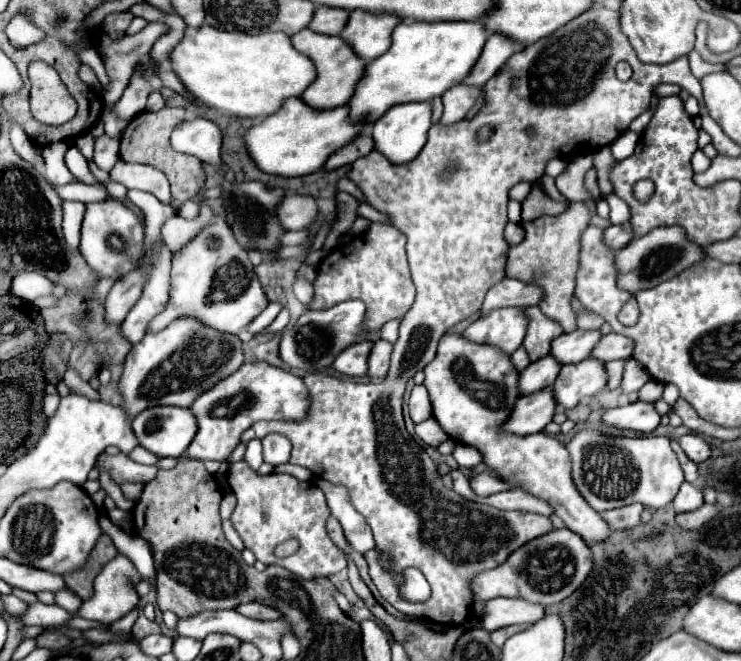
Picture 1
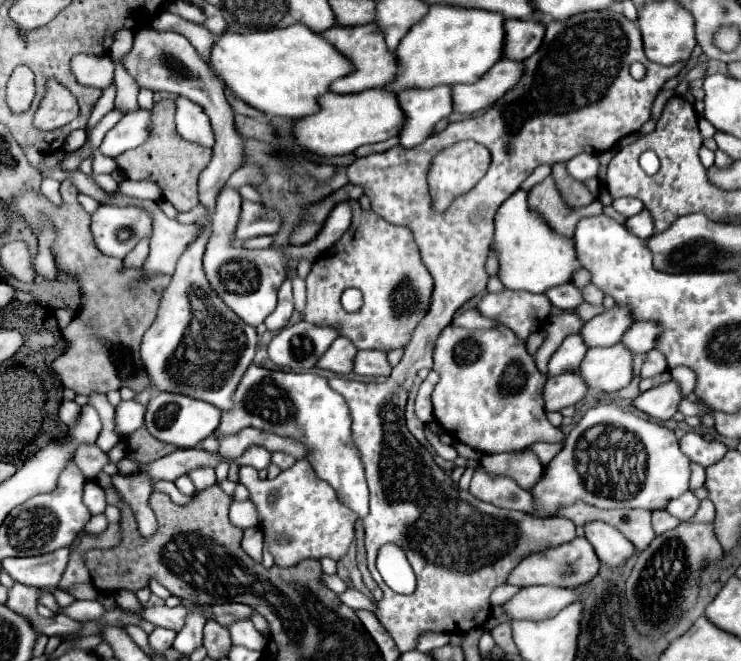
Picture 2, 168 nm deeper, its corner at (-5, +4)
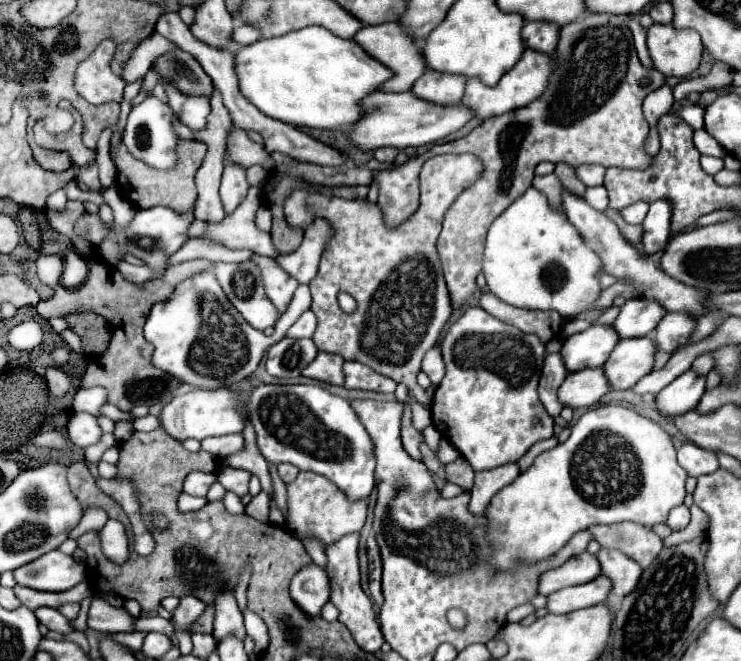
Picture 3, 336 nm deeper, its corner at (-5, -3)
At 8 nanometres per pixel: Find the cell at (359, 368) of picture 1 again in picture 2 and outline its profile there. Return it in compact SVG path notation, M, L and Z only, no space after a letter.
M336 338L332 342L332 346L322 354L322 358L318 358L316 368L324 368L324 370L332 370L336 374L350 374L352 372L352 360L354 354L358 350L354 348L354 344L348 338Z

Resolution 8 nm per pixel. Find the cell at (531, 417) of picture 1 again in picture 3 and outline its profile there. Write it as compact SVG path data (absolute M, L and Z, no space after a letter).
M602 367L582 369L576 373L570 373L562 387L558 389L558 401L564 407L572 409L586 409L600 401L600 397L610 389L606 383Z

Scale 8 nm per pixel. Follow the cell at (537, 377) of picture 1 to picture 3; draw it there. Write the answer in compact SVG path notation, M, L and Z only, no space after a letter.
M592 325L590 329L570 335L562 345L562 359L568 373L582 371L586 367L600 367L606 363L610 351L618 343L614 327Z

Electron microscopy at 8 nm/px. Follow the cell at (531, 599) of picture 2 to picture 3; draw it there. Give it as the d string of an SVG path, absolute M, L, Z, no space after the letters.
M600 575L586 585L564 587L560 591L550 593L546 609L548 613L570 613L576 609L584 609L584 607L602 603L608 597L608 593L610 593L610 579Z

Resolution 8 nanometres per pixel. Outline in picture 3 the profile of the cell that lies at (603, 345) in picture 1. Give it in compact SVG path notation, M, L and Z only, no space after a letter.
M666 313L650 335L654 341L654 347L658 351L666 351L666 353L678 349L690 337L690 333L694 331L694 325L696 325L696 321L686 319L686 315Z

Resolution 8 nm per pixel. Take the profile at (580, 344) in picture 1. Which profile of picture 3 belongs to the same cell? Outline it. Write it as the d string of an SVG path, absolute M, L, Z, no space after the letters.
M628 299L612 327L620 339L632 339L640 335L646 337L658 325L662 315L666 315L666 311L662 311L658 303L650 303L648 299Z

